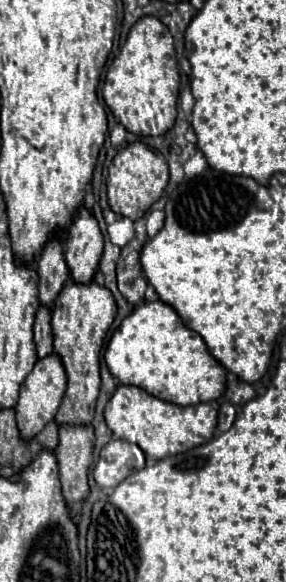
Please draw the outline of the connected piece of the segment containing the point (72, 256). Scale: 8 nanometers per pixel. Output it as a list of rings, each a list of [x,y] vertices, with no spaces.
[[[78,210],[72,226],[70,236],[66,240],[64,260],[70,268],[70,276],[74,280],[94,280],[102,258],[102,234],[98,228],[96,218],[88,210]]]

